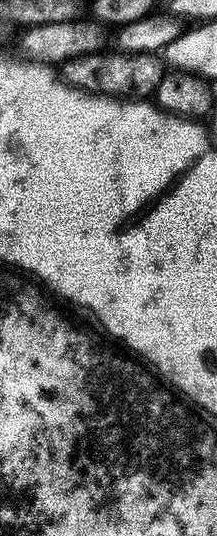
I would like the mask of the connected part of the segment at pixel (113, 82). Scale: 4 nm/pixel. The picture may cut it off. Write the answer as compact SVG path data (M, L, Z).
M99 51L84 54L82 56L69 57L60 65L60 77L73 89L79 89L85 93L98 93L101 97L120 97L123 99L150 99L160 87L160 79L164 76L164 65L155 54L152 53L124 53L113 51L106 53Z

